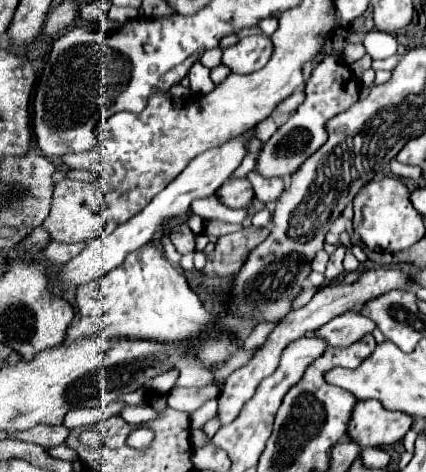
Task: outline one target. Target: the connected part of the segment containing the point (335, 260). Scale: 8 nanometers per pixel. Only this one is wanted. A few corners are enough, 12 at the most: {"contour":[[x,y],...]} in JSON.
{"contour":[[338,243],[326,267],[326,279],[334,281],[344,273],[342,259],[346,245]]}

